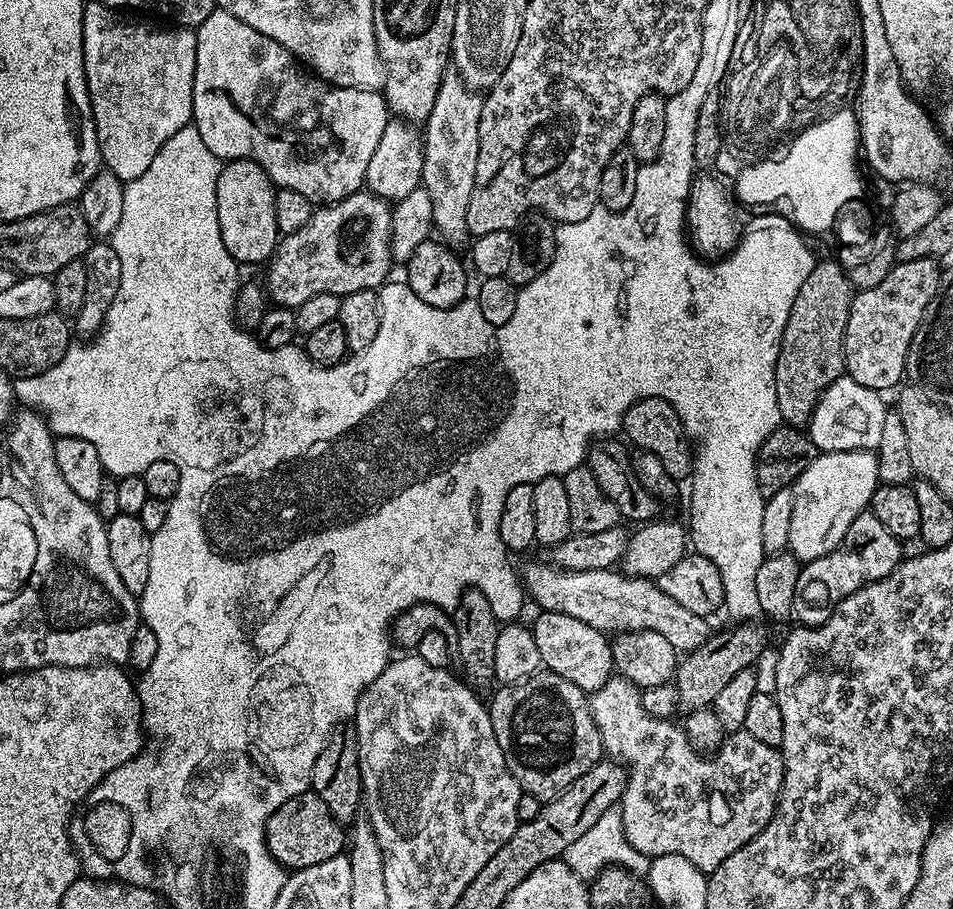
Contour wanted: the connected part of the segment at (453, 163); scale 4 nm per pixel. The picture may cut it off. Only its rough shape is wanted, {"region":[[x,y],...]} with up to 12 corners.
{"region":[[445,75],[422,125],[435,231],[468,232],[481,93]]}

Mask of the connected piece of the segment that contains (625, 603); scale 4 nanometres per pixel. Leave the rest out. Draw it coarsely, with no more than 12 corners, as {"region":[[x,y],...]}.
{"region":[[522,568],[537,609],[605,634],[654,630],[677,653],[709,621],[620,570]]}

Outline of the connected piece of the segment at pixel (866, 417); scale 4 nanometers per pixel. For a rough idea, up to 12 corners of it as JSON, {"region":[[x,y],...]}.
{"region":[[846,374],[806,425],[820,452],[875,450],[889,409]]}

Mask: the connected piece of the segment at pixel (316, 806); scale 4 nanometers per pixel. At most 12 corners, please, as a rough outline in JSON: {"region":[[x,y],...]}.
{"region":[[311,790],[264,823],[285,869],[341,855],[345,829]]}

